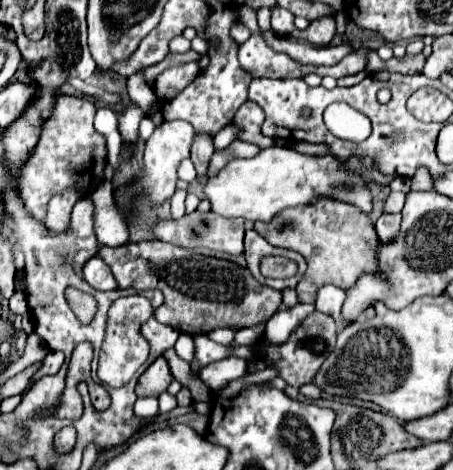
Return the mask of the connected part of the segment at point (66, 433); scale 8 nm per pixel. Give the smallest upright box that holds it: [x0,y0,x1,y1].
[56,426,76,454]

